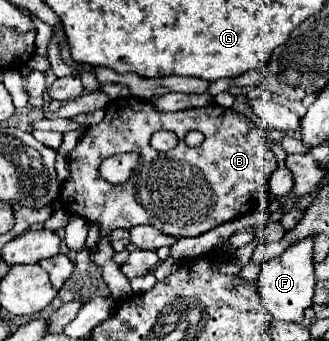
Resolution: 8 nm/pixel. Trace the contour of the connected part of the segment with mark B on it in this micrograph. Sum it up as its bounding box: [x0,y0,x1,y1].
[60,96,278,302]

